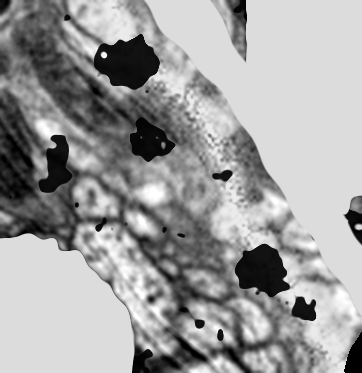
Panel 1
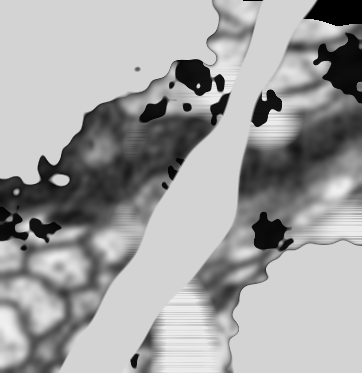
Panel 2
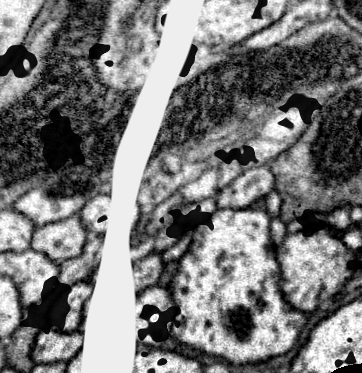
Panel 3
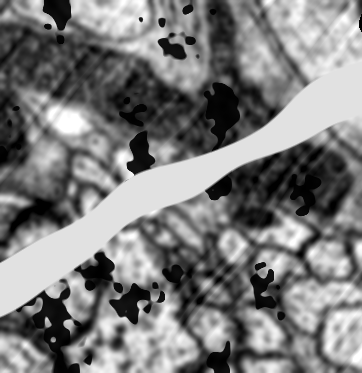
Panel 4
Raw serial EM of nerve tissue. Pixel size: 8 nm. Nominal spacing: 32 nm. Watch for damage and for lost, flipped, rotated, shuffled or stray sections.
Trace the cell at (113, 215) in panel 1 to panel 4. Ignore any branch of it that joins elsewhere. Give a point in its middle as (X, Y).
(84, 167)

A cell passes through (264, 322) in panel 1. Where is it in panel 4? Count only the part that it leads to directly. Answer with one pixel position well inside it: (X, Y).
(262, 335)

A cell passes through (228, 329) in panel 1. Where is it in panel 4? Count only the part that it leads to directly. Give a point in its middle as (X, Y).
(221, 336)

